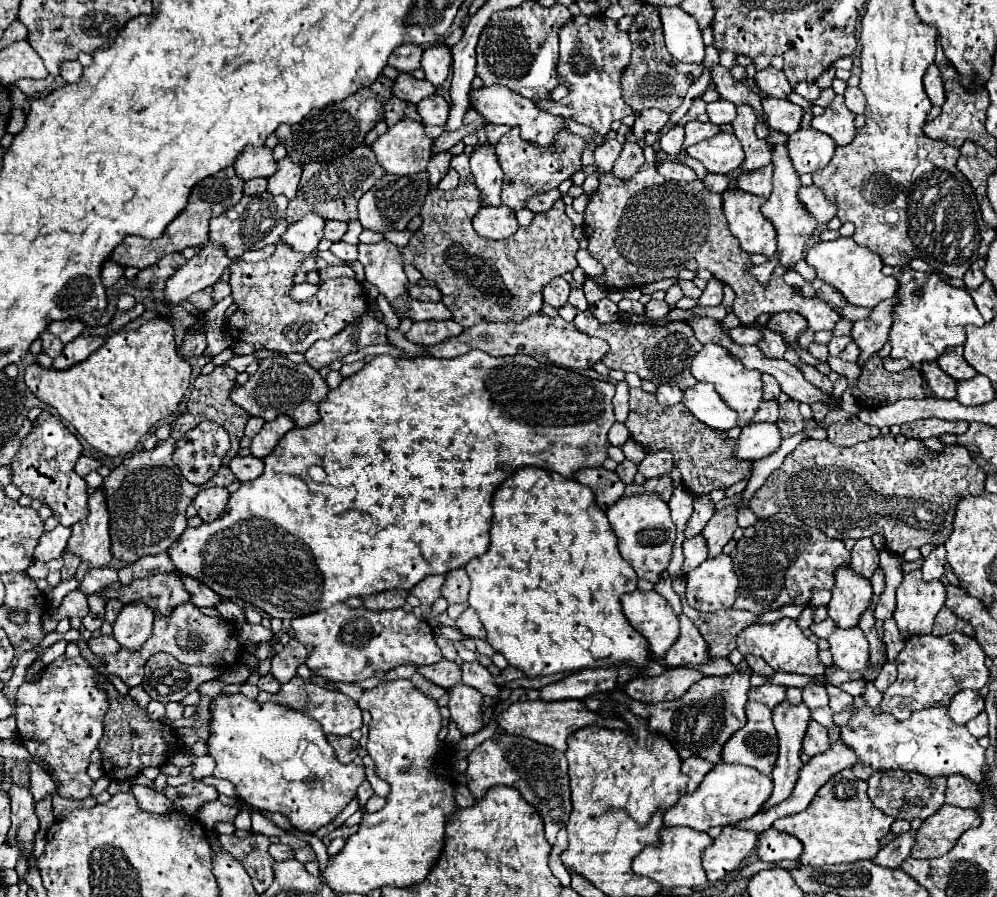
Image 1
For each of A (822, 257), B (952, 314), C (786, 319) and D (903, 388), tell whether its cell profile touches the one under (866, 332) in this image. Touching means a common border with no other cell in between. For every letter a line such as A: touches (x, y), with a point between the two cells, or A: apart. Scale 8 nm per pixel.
A: touches (883, 300)
B: touches (893, 316)
C: apart
D: touches (868, 358)

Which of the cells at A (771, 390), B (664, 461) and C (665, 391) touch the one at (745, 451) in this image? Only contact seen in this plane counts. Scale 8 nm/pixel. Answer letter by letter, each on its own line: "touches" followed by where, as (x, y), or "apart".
A: apart
B: apart
C: apart

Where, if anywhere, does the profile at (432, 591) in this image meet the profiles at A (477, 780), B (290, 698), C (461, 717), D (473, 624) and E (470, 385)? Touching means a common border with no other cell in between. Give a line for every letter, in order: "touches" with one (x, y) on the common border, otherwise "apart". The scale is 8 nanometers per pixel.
A: apart
B: apart
C: apart
D: apart
E: touches (424, 578)

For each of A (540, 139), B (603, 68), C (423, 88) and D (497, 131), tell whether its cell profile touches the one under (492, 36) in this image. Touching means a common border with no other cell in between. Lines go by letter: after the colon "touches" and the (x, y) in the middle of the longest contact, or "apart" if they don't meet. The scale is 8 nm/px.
A: touches (513, 92)
B: touches (558, 49)
C: apart
D: apart

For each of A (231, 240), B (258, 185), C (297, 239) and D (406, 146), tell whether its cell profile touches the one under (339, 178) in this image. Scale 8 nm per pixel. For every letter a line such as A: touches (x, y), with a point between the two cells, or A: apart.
A: touches (285, 213)
B: apart
C: touches (309, 213)
D: touches (377, 159)

